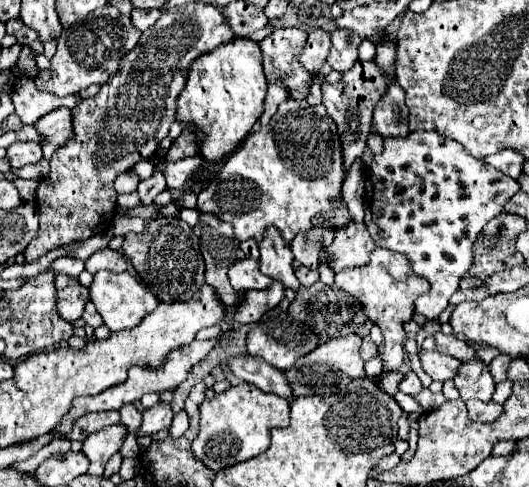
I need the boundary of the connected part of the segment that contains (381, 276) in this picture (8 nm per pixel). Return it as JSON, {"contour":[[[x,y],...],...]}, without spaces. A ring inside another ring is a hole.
{"contour":[[[375,247],[369,255],[369,265],[365,267],[349,267],[341,269],[335,275],[335,283],[357,297],[363,307],[365,315],[381,327],[383,337],[385,337],[385,353],[383,353],[383,371],[397,369],[403,363],[403,341],[405,341],[405,331],[403,323],[407,323],[413,317],[413,301],[429,291],[429,281],[421,279],[419,275],[413,275],[413,269],[409,267],[409,259],[401,253],[393,253],[383,247]]]}

